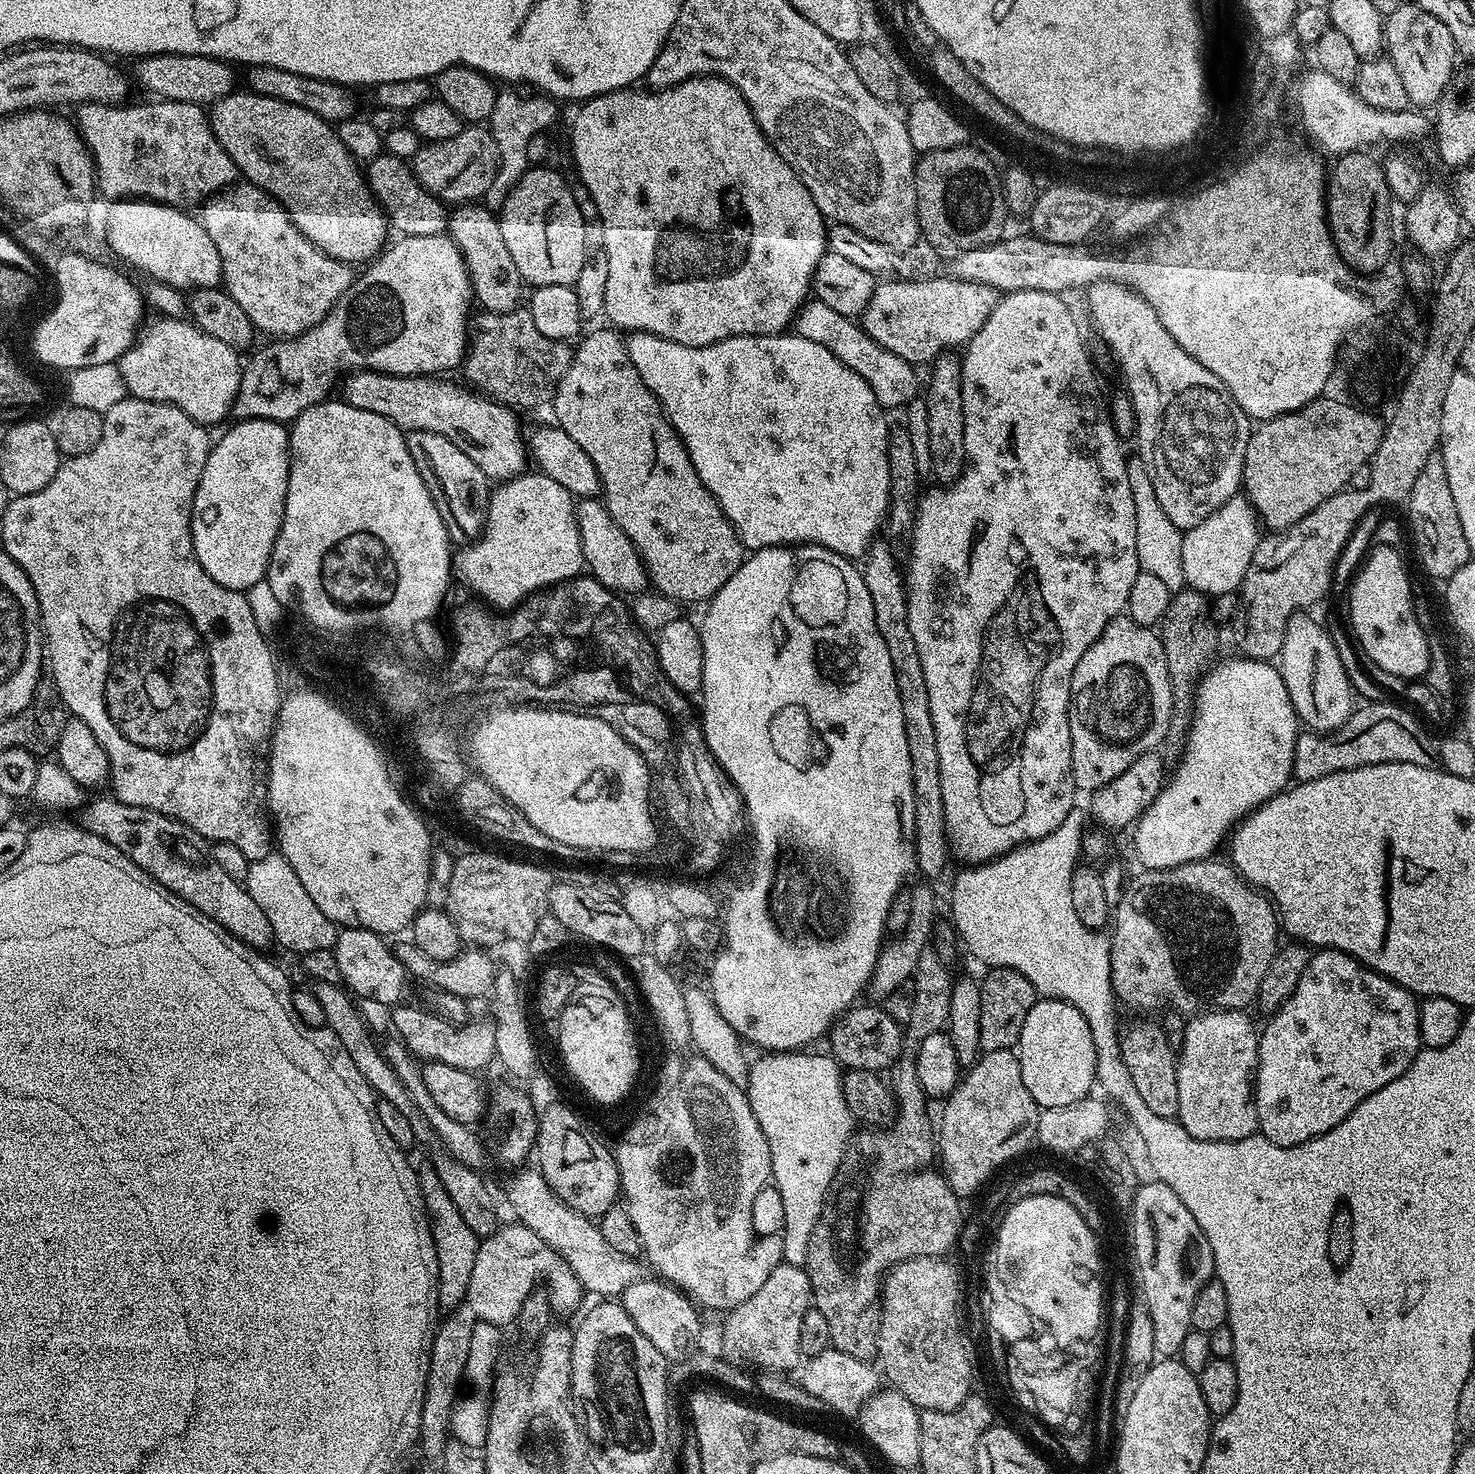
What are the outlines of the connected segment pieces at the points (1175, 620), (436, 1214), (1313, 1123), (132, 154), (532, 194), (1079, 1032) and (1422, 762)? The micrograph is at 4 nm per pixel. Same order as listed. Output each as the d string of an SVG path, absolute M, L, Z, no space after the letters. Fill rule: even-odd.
M1185 586L1178 592L1171 593L1171 600L1166 612L1158 623L1158 635L1164 653L1166 666L1172 683L1172 720L1168 724L1167 743L1183 745L1192 719L1194 693L1204 673L1212 667L1216 656L1216 628L1210 615L1209 597L1195 589Z
M427 1170L420 1176L420 1192L424 1195L424 1204L428 1207L428 1216L432 1219L430 1235L432 1245L436 1247L436 1257L440 1267L440 1278L436 1286L439 1307L453 1310L464 1301L467 1287L470 1284L470 1274L474 1270L474 1258L478 1254L480 1240L474 1230L462 1220L458 1207L450 1200L450 1196L437 1178L436 1173Z
M1333 948L1317 951L1309 959L1302 978L1298 978L1298 986L1294 990L1294 994L1290 994L1290 998L1279 1010L1271 1013L1269 1020L1272 1021L1265 1028L1262 1028L1258 1036L1260 1045L1258 1046L1254 1095L1256 1097L1256 1123L1259 1135L1265 1136L1270 1142L1274 1142L1283 1148L1292 1148L1296 1144L1313 1140L1315 1136L1326 1134L1331 1128L1338 1126L1338 1122L1345 1120L1363 1100L1370 1098L1370 1094L1382 1090L1382 1086L1394 1082L1394 1078L1401 1076L1414 1062L1417 1052L1422 1047L1420 1043L1420 1027L1418 1026L1419 1013L1418 1000L1413 993L1407 992L1405 988L1398 986L1385 976L1379 976L1373 968L1360 964L1350 954L1339 952Z
M173 100L152 102L156 104L132 103L81 104L75 109L74 123L92 155L99 195L108 196L109 201L132 197L187 209L188 204L199 205L205 198L237 183L234 162L213 134L209 113L201 105Z
M532 166L522 174L522 178L508 192L507 198L498 209L503 241L514 258L523 283L533 288L542 286L573 285L581 273L582 262L585 261L585 227L579 202L574 200L569 181L564 181L549 166Z
M1037 999L1030 1014L1026 1014L1026 1022L1022 1022L1018 1055L1022 1082L1026 1082L1030 1098L1044 1109L1086 1099L1096 1084L1094 1034L1090 1034L1086 1018L1065 1000Z
M1368 704L1357 712L1353 711L1348 721L1332 732L1321 734L1311 730L1301 731L1294 746L1293 777L1299 783L1309 784L1326 774L1386 762L1406 762L1423 768L1437 767L1437 741L1432 741L1431 734L1411 716L1412 712L1407 707L1404 708L1396 704Z

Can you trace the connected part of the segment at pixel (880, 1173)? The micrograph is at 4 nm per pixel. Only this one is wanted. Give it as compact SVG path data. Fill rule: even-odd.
M908 1054L901 1055L892 1065L890 1075L890 1087L897 1107L894 1119L887 1126L860 1130L864 1132L857 1131L853 1135L836 1177L828 1187L824 1209L814 1226L814 1234L810 1234L806 1265L814 1308L826 1320L831 1347L865 1361L877 1351L881 1284L889 1269L915 1256L943 1257L952 1244L958 1221L957 1211L962 1206L943 1175L924 1168L928 1159L934 1156L934 1132L928 1129L928 1116L924 1113L926 1097L918 1082L915 1059Z

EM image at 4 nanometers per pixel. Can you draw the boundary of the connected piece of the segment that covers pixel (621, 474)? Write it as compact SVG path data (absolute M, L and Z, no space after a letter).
M607 327L594 329L588 337L585 335L575 345L572 353L572 364L566 370L564 377L560 379L560 383L555 385L554 388L556 401L553 402L552 408L556 411L555 423L566 434L570 434L570 438L574 438L574 442L578 442L578 446L582 446L582 450L586 450L587 456L590 457L590 462L594 462L594 470L598 470L600 492L602 493L604 507L608 509L608 512L614 518L614 522L618 522L618 526L622 526L626 538L630 538L630 542L636 548L636 553L644 561L651 587L659 592L661 596L668 596L670 599L676 600L681 606L700 603L700 605L703 605L711 600L718 590L722 590L724 583L744 563L746 559L744 543L738 538L734 526L726 518L724 511L720 509L720 503L712 497L710 490L706 490L702 478L698 478L698 474L690 462L690 454L686 450L686 446L680 441L680 435L674 431L672 423L664 415L664 407L656 401L656 395L649 390L646 382L642 382L638 370L634 370L634 362L630 362L630 354L624 345L625 339L615 327Z

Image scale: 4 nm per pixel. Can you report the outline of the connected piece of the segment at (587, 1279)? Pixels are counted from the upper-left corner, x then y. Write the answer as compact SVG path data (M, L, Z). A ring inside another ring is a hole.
M535 1167L509 1178L508 1204L519 1223L534 1230L538 1238L542 1238L568 1263L585 1293L597 1292L600 1298L616 1298L626 1286L642 1279L641 1261L612 1249L610 1242L602 1238L599 1223L593 1217L578 1214L578 1210L570 1210L570 1206L550 1190L546 1178Z

